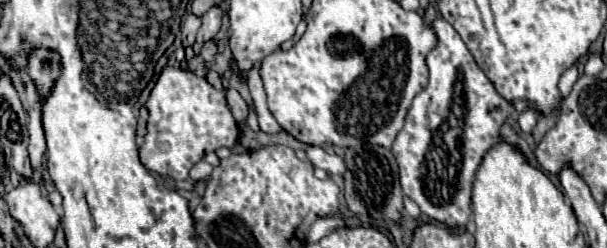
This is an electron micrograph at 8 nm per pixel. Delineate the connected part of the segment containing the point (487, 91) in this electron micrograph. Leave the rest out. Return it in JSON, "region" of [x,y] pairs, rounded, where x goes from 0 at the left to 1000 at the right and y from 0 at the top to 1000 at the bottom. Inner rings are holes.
{"region":[[[730,69],[717,77],[713,117],[723,149],[723,173],[703,222],[707,343],[684,383],[671,448],[667,504],[654,536],[644,609],[657,665],[664,778],[680,802],[710,891],[723,891],[740,923],[769,923],[776,883],[776,746],[783,690],[799,609],[819,577],[822,520],[842,448],[842,415],[815,367],[806,310],[779,246],[779,222],[759,165],[756,133]],[[746,423],[763,423],[763,528],[756,552],[756,609],[763,633],[740,690],[730,673],[727,690],[713,681],[713,698],[707,698],[700,625],[710,593],[713,544],[743,464]]]}

